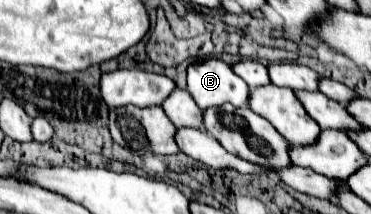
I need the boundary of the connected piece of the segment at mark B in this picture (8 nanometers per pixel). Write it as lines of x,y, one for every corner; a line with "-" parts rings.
204,59
188,67
188,91
202,111
232,103
244,107
250,97
248,85
222,59

